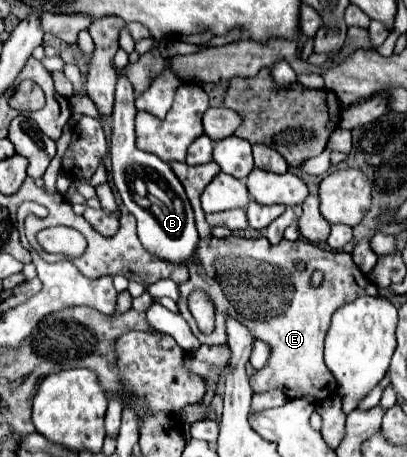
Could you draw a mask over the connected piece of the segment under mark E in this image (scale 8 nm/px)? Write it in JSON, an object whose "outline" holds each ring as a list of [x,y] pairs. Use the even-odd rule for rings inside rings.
{"outline":[[[230,234],[226,238],[200,240],[194,254],[198,254],[198,262],[188,268],[190,280],[178,286],[178,310],[204,344],[226,342],[226,314],[230,314],[246,328],[252,328],[252,332],[258,332],[258,340],[264,340],[270,346],[266,366],[250,378],[254,392],[260,394],[278,388],[288,398],[304,398],[312,404],[336,394],[334,376],[322,358],[330,316],[342,308],[342,304],[348,304],[362,294],[380,294],[380,290],[358,270],[348,252],[322,250],[306,240],[282,240],[272,246],[264,236],[242,238]],[[298,260],[304,262],[304,270],[296,268]],[[314,268],[324,272],[324,282],[318,288],[310,286],[310,274]],[[188,288],[204,288],[214,300],[216,328],[210,336],[198,334],[194,320],[188,318]]]}

